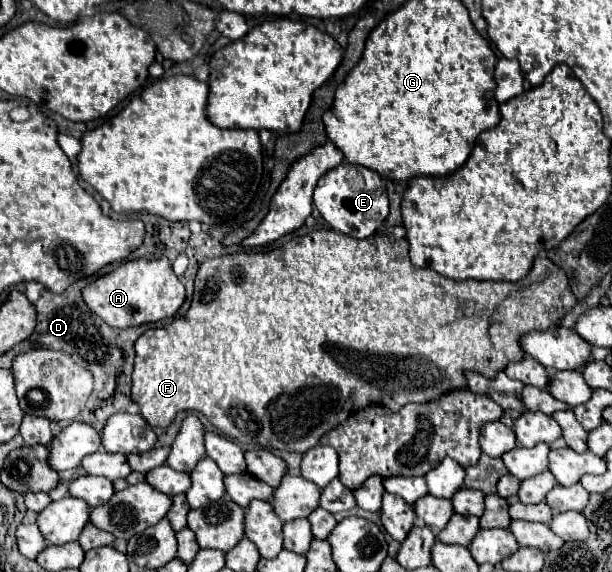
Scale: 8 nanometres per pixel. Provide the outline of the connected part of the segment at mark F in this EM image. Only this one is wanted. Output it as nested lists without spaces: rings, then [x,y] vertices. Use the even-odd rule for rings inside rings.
[[[379,226],[375,234],[369,238],[357,240],[335,230],[317,230],[305,236],[293,238],[285,242],[281,248],[273,248],[269,252],[255,254],[225,254],[217,258],[207,258],[195,276],[193,300],[183,318],[177,318],[165,326],[151,328],[143,336],[135,340],[135,364],[131,376],[131,400],[139,406],[139,414],[145,418],[149,426],[169,426],[177,412],[197,410],[201,412],[215,428],[219,428],[229,438],[241,444],[257,444],[261,448],[275,448],[287,452],[307,452],[309,448],[319,444],[319,438],[345,422],[351,410],[347,408],[349,398],[355,390],[363,388],[367,402],[381,404],[387,408],[401,408],[407,402],[429,402],[453,388],[467,388],[465,370],[477,370],[483,376],[495,376],[495,372],[503,370],[509,360],[521,360],[523,350],[519,340],[523,334],[531,330],[547,330],[559,324],[559,318],[569,312],[577,304],[577,298],[569,290],[569,282],[565,272],[557,268],[545,254],[537,254],[533,260],[533,268],[519,282],[479,282],[479,280],[451,280],[439,276],[433,270],[415,268],[409,262],[409,246],[405,240],[403,226]],[[239,270],[243,270],[243,280],[239,282]]]

